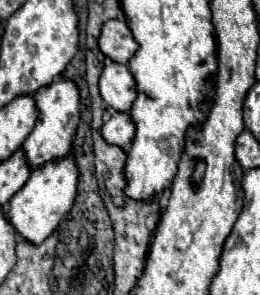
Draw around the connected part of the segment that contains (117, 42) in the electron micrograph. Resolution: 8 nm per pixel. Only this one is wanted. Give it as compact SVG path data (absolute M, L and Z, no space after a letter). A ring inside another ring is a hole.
M118 18L108 20L102 26L98 46L100 46L102 54L106 54L114 62L122 62L122 64L126 64L130 60L130 56L138 50L138 44L132 38L128 24L124 20L118 20Z

